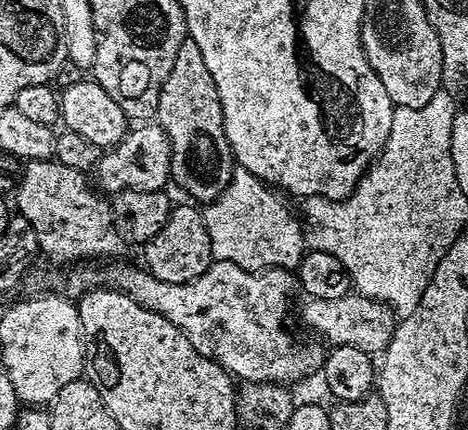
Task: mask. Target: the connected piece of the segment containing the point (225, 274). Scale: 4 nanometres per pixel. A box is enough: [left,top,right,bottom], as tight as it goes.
[43,260,325,386]

